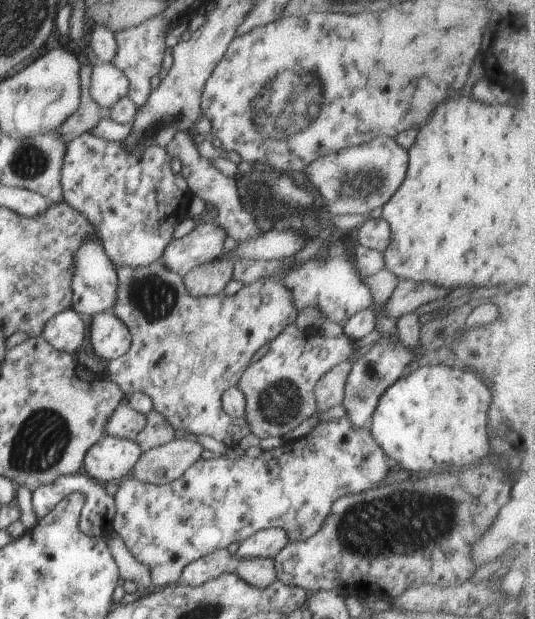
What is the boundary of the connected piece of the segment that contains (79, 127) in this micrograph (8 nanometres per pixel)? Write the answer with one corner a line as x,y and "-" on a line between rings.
92,58
92,63
84,64
79,68
81,84
80,105
78,110
58,128
58,132
60,132
64,142
69,143
78,136
88,133
100,122
104,114
104,110
92,100
89,92
94,61

